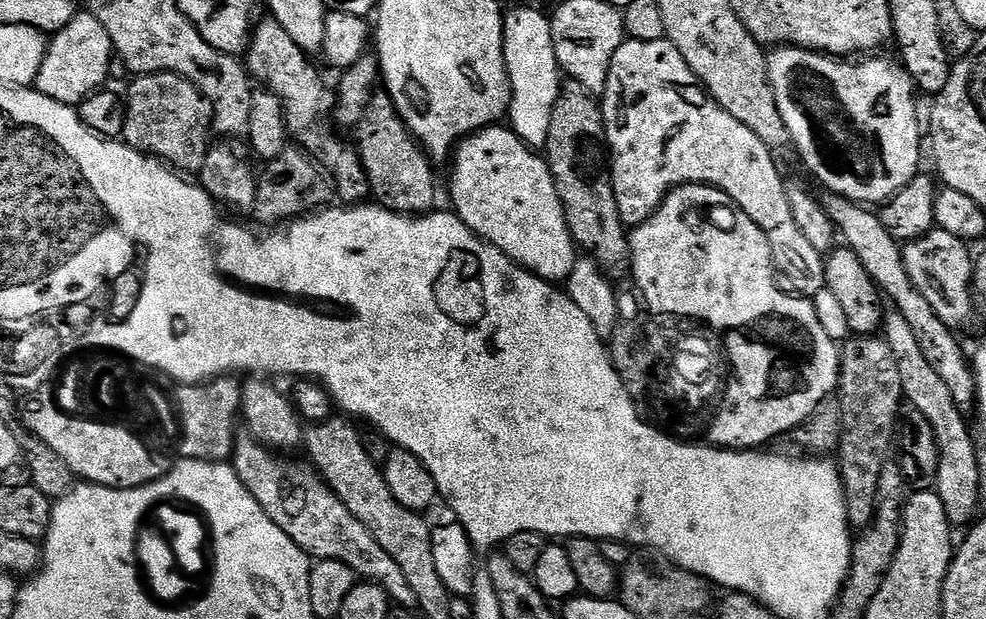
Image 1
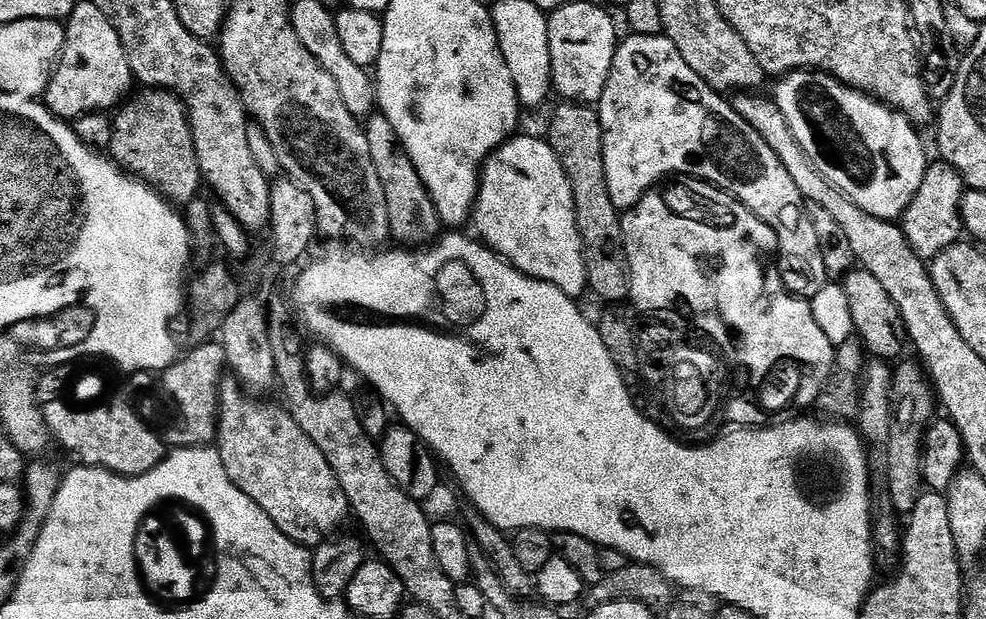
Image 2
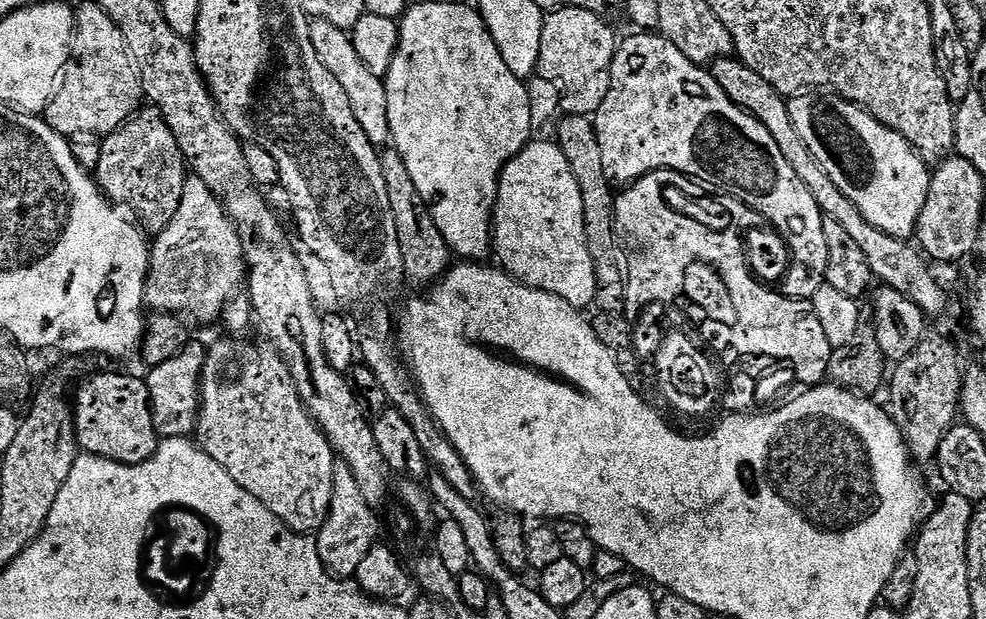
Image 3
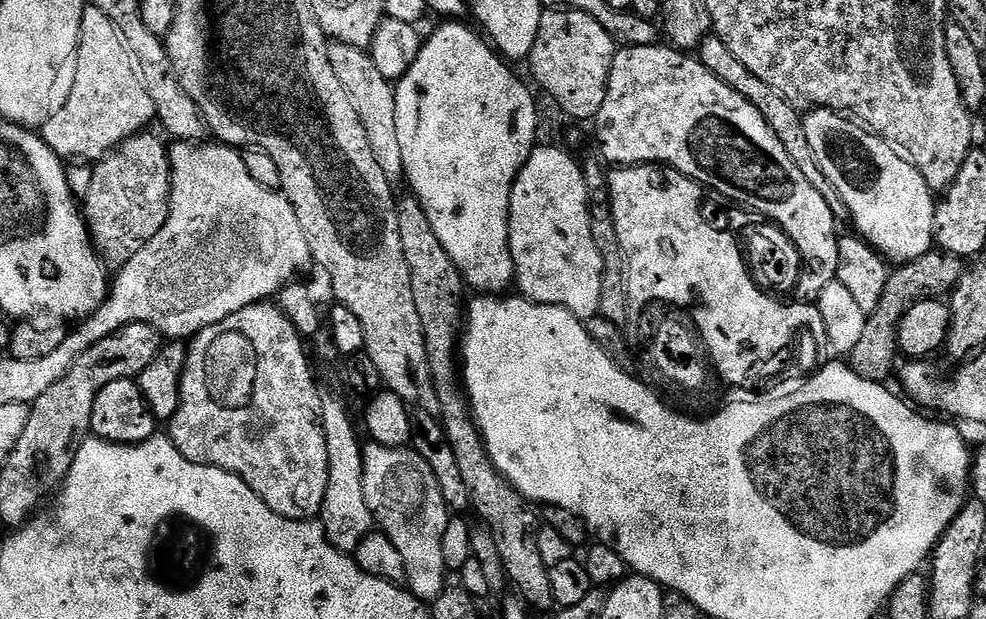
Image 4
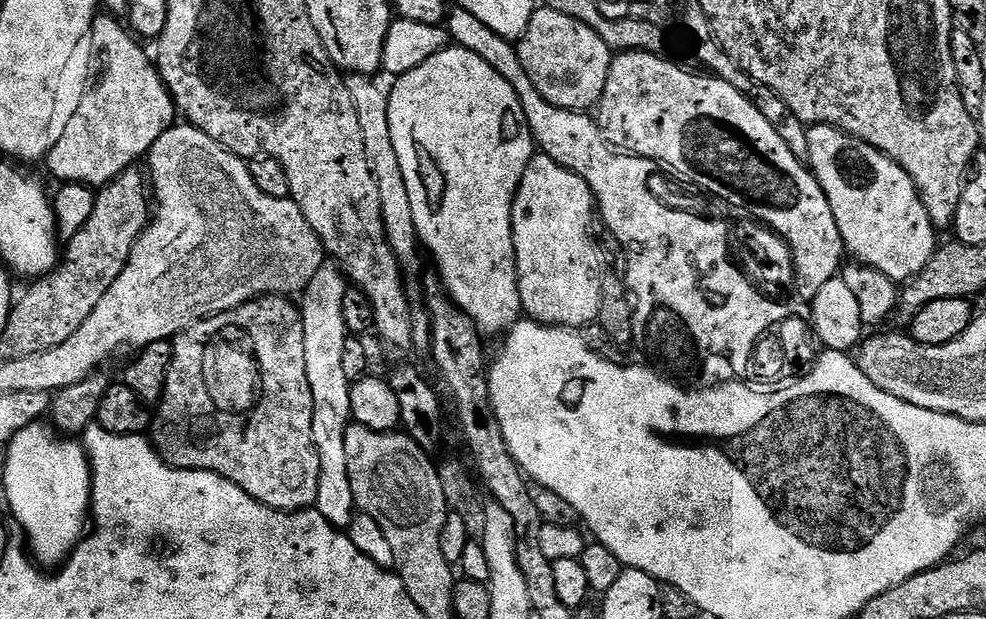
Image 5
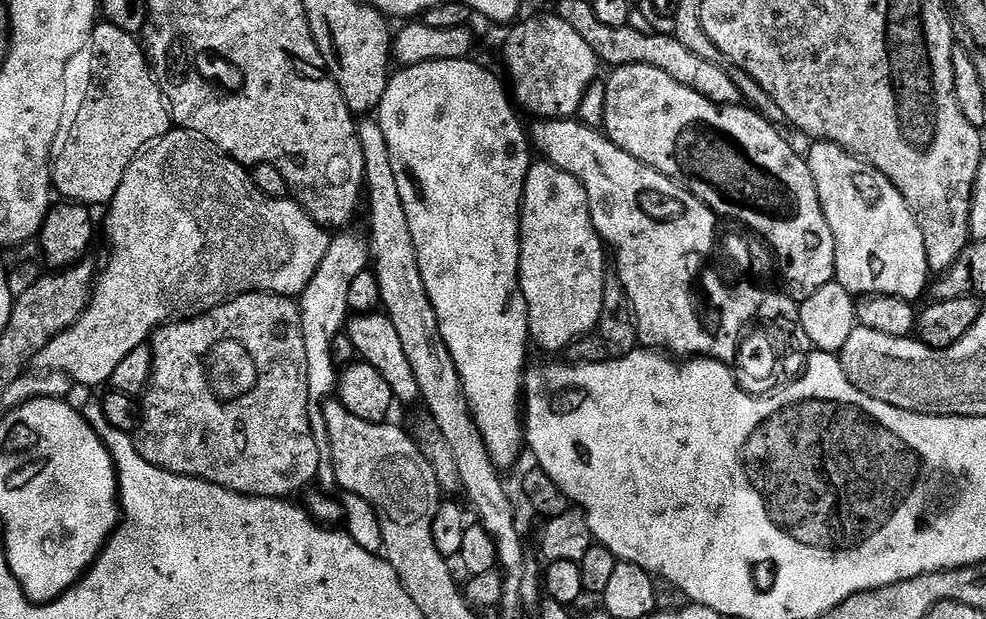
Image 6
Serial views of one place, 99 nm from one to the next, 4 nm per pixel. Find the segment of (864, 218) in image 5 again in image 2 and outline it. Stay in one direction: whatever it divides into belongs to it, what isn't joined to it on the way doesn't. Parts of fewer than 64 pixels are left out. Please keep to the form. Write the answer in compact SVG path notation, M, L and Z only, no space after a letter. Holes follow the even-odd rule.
M789 72L779 81L774 93L776 104L786 114L786 122L790 130L794 130L794 138L798 138L798 146L814 162L814 166L838 190L845 192L850 199L866 214L879 220L899 221L904 215L906 206L918 194L918 186L922 186L922 178L926 174L930 157L924 153L924 144L920 141L917 129L906 117L897 112L889 104L883 104L876 97L860 92L829 76L827 72Z

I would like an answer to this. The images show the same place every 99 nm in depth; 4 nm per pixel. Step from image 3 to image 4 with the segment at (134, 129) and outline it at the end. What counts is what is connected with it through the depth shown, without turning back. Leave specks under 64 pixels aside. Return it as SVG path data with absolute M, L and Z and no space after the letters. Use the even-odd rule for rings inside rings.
M145 130L137 136L131 136L102 157L93 167L89 193L82 198L82 215L84 223L88 225L88 234L92 237L92 247L109 265L123 266L130 262L130 258L134 258L134 254L138 254L138 250L142 250L150 238L154 238L154 234L166 226L172 193L172 167L168 161L166 144L150 133Z

